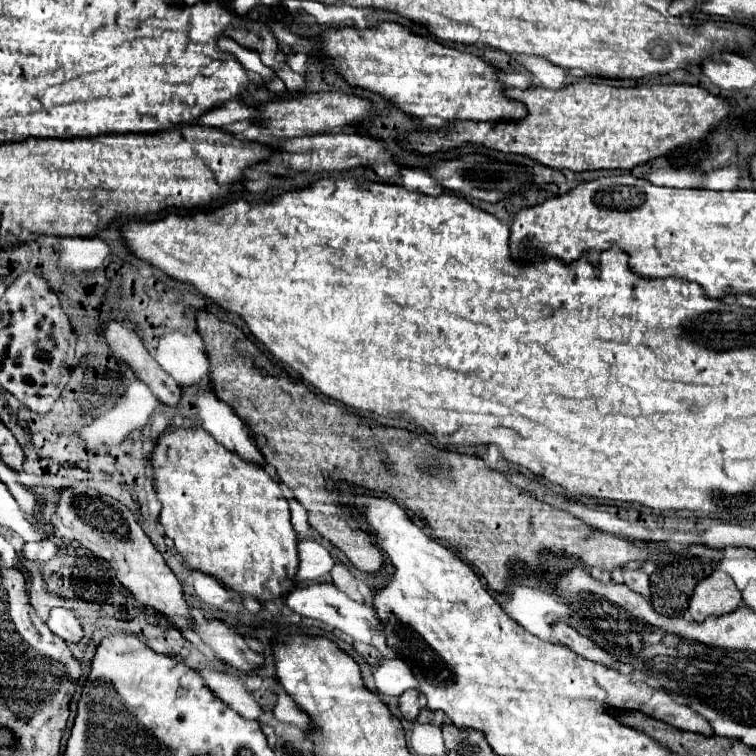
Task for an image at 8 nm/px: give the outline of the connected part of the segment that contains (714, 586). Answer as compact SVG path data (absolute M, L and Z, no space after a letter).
M714 571L696 585L690 599L688 615L692 621L700 623L710 615L732 613L740 607L740 603L742 595L732 577L724 571Z

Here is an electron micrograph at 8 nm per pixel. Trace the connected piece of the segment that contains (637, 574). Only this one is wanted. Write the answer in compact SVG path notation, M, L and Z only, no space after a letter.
M626 567L624 569L624 583L632 591L636 591L636 593L644 595L646 599L650 599L650 581L648 581L648 575L644 571L640 571L638 567Z

